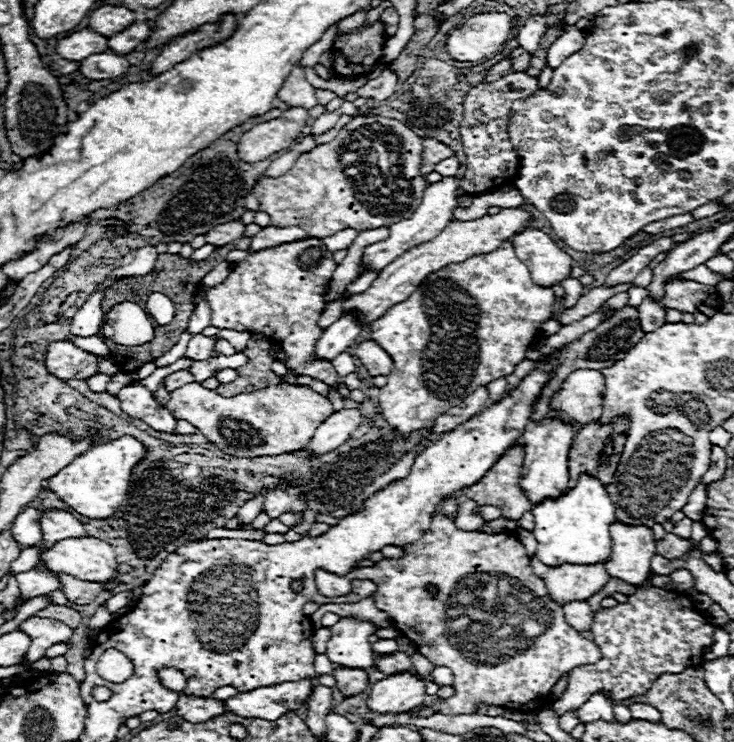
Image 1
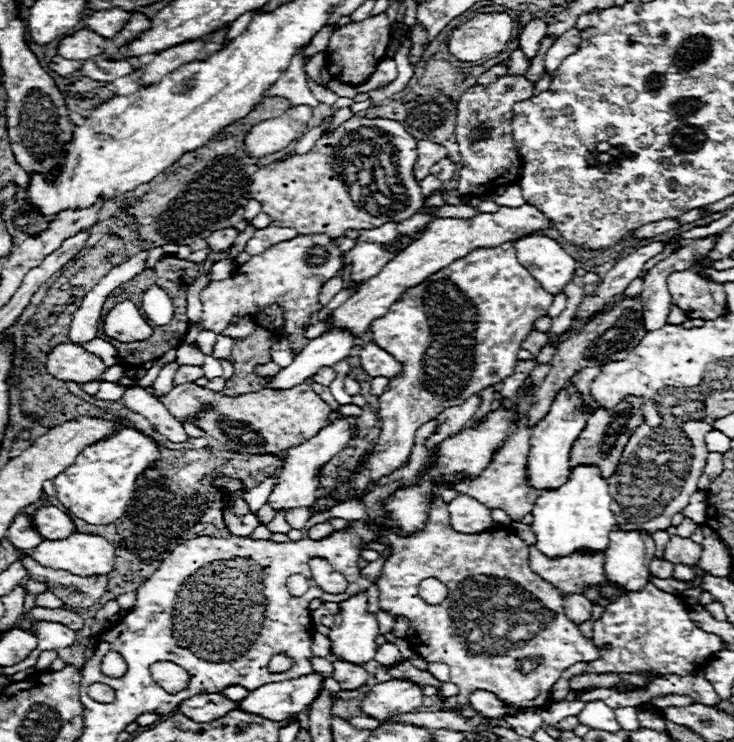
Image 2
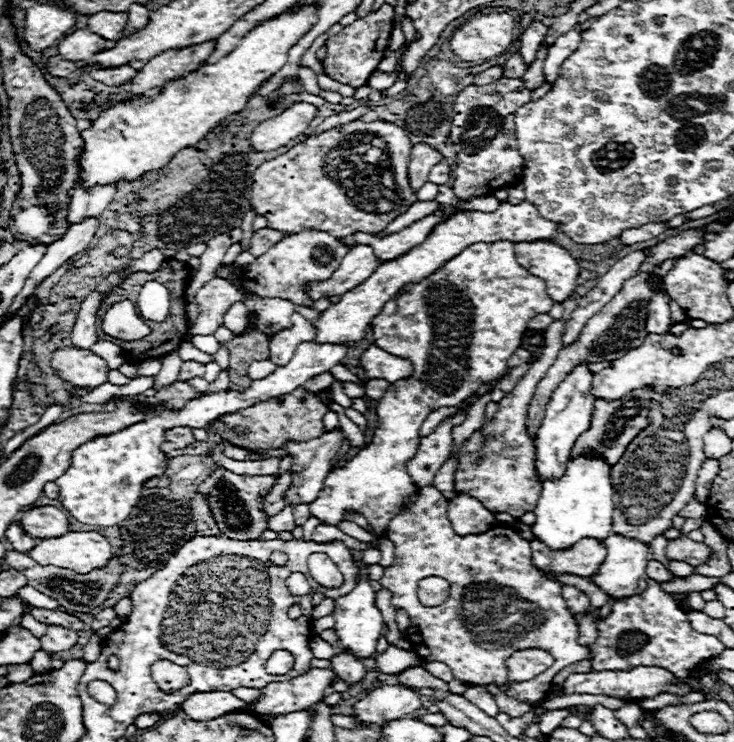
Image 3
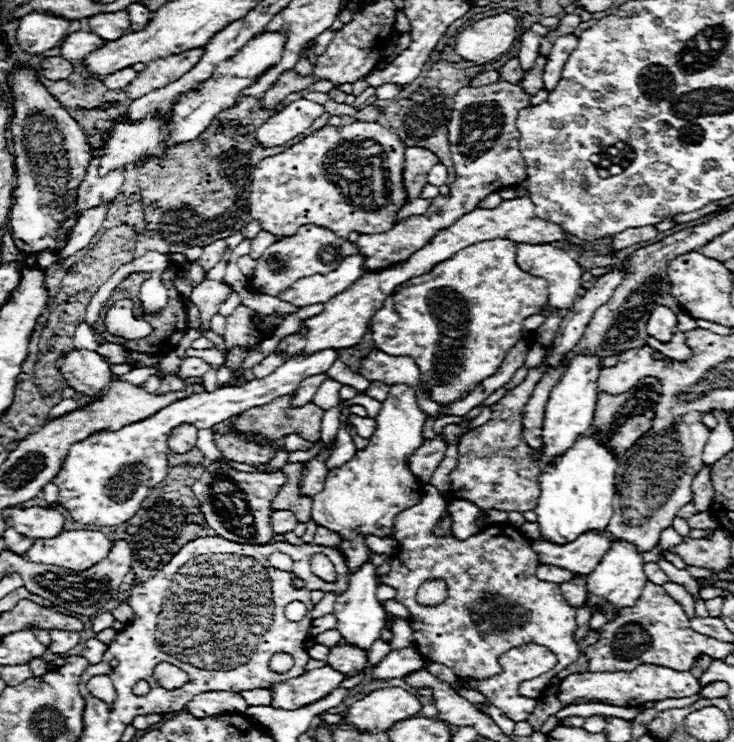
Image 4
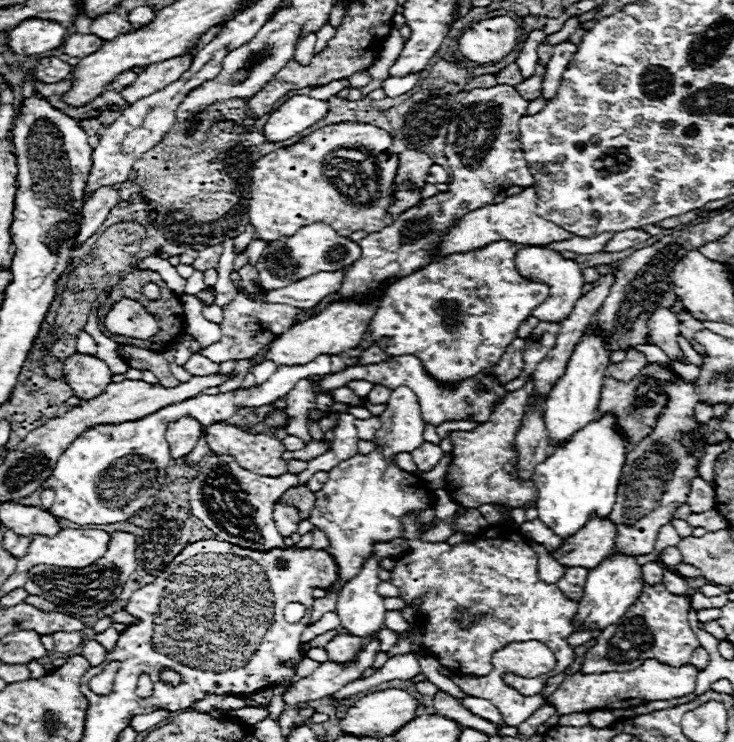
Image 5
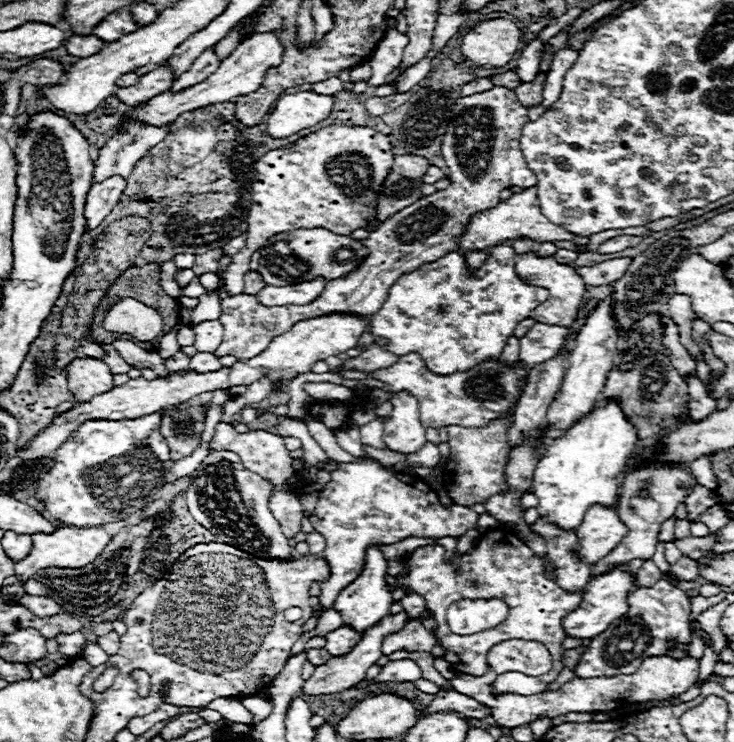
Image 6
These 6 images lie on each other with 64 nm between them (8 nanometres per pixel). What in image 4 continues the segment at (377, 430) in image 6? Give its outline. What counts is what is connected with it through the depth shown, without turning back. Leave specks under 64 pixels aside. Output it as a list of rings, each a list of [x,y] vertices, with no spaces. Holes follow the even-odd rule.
[[[350,414],[350,422],[354,424],[356,432],[362,436],[362,438],[370,438],[376,430],[376,420],[374,418],[362,418],[362,416],[356,416],[356,414]]]

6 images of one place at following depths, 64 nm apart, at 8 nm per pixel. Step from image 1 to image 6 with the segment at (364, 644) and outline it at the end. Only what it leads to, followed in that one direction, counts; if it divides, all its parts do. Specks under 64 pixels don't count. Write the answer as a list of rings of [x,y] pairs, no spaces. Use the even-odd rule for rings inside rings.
[[[370,546],[366,550],[366,562],[364,562],[364,570],[360,572],[360,576],[350,582],[350,586],[346,586],[336,602],[334,602],[334,610],[340,612],[342,620],[346,626],[350,626],[352,630],[358,630],[358,634],[364,634],[370,626],[378,624],[390,610],[390,602],[392,602],[392,594],[386,590],[386,558],[382,556],[382,552],[378,550],[378,546]]]

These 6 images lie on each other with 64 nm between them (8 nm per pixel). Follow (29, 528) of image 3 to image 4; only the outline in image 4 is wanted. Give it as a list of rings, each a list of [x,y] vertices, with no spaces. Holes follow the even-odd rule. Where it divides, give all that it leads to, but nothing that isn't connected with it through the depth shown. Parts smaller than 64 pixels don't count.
[[[6,508],[4,518],[28,538],[54,538],[64,530],[64,516],[56,508]]]

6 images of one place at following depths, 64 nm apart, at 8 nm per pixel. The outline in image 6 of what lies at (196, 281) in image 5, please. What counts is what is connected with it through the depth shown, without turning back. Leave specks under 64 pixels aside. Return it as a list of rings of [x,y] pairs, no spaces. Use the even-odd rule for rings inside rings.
[[[196,276],[195,279],[183,289],[182,295],[190,298],[199,298],[203,293],[206,292],[207,291],[200,284],[199,276]]]

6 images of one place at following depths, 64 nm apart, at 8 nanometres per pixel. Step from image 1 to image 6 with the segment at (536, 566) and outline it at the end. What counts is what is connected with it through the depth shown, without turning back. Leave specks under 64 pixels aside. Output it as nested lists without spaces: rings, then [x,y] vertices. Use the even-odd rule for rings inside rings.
[[[592,506],[586,512],[582,526],[578,526],[576,536],[576,554],[586,564],[594,564],[602,560],[610,550],[614,550],[614,546],[626,536],[626,526],[616,516],[614,506]]]

